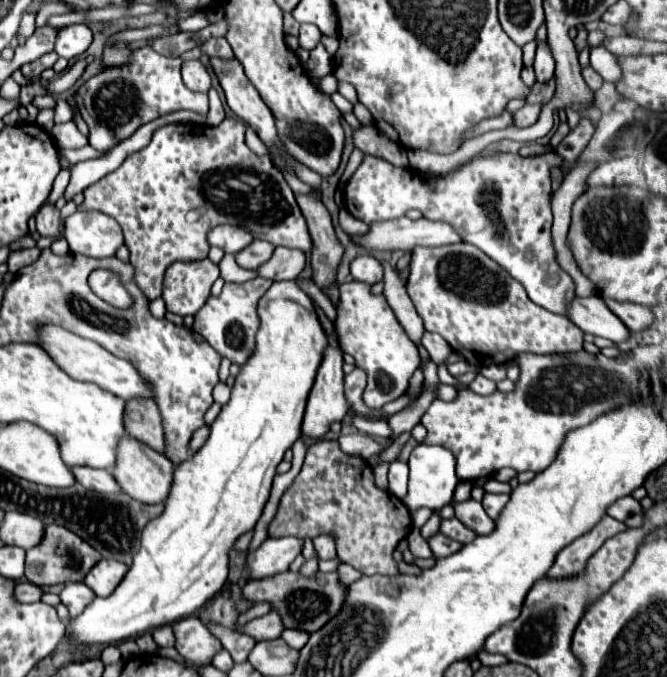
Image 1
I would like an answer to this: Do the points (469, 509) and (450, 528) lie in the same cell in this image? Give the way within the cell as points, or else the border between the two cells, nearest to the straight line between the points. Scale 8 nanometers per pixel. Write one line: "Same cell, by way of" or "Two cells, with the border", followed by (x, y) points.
Two cells, with the border (455, 517), (457, 517), (458, 520), (461, 520), (461, 522), (463, 522), (465, 526), (474, 530), (474, 532), (477, 532), (478, 536)

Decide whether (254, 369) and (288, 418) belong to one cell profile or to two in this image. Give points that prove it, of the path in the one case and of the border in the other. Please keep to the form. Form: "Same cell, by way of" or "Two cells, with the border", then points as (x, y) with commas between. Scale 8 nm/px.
Same cell, by way of (275, 394)

